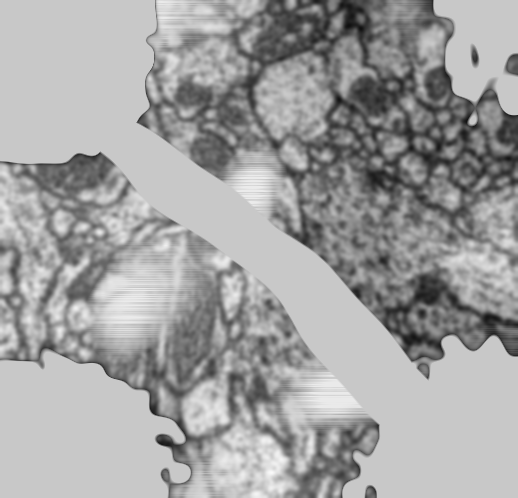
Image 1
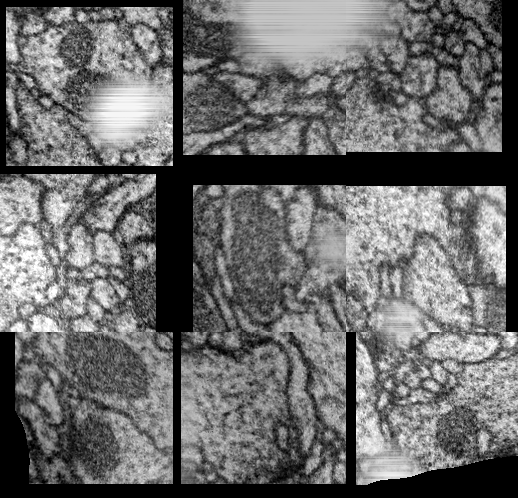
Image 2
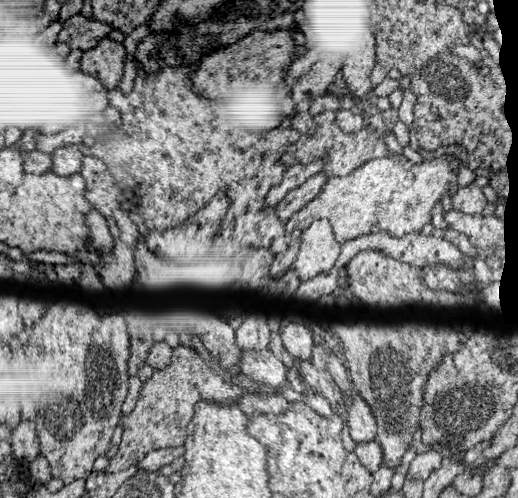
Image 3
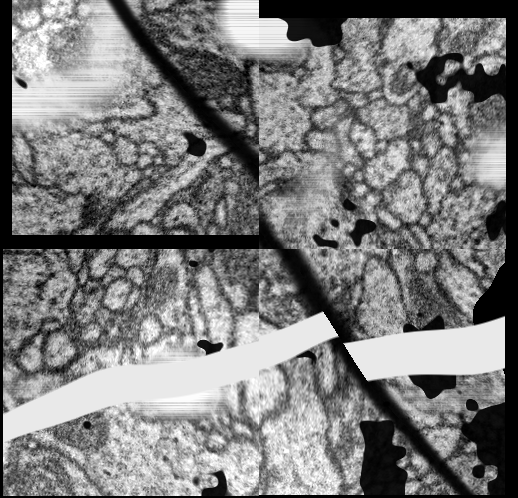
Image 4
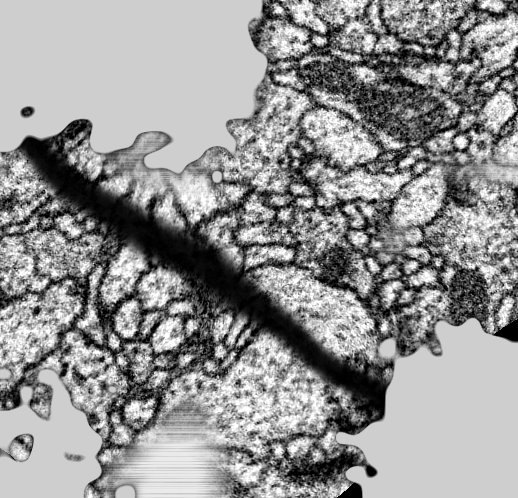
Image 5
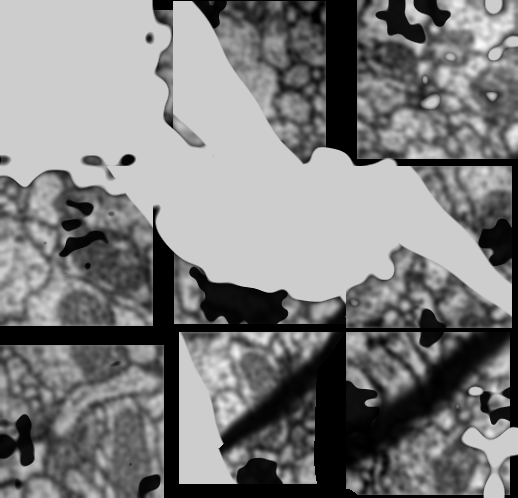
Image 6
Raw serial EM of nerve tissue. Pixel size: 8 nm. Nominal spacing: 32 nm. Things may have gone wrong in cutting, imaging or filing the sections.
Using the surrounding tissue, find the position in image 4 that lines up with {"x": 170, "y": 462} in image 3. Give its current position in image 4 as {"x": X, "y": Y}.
{"x": 19, "y": 170}

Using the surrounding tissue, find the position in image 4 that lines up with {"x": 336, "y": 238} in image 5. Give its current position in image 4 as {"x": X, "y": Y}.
{"x": 370, "y": 410}

